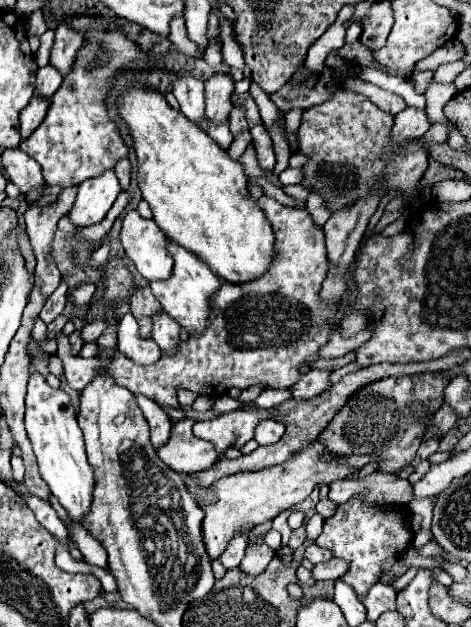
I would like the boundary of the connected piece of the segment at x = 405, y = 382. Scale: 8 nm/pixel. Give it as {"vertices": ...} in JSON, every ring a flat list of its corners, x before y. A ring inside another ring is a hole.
{"vertices":[[432,373,406,375,396,379,386,377,368,383,346,401,346,405,334,415,328,427,318,435,318,441,322,441,324,447,336,455,376,455,380,473,398,475,402,467,412,463,426,431,424,423,418,423,420,419,412,415,414,403,420,403,424,411,440,409,442,391,448,383,448,377,434,377]]}

